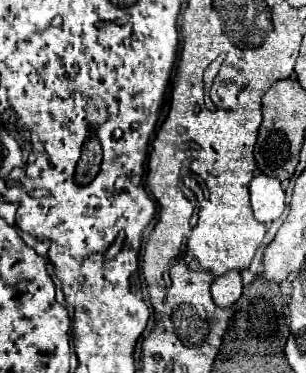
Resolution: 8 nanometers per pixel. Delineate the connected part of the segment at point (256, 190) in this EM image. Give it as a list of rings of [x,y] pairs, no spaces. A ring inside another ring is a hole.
[[[255,175],[249,183],[253,215],[261,223],[271,223],[281,217],[285,209],[285,191],[281,181],[269,175]]]

